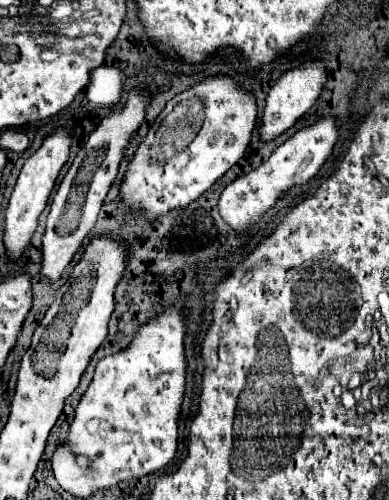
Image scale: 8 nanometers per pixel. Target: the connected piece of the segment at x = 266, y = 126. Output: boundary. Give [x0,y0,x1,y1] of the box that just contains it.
[259,61,327,141]

